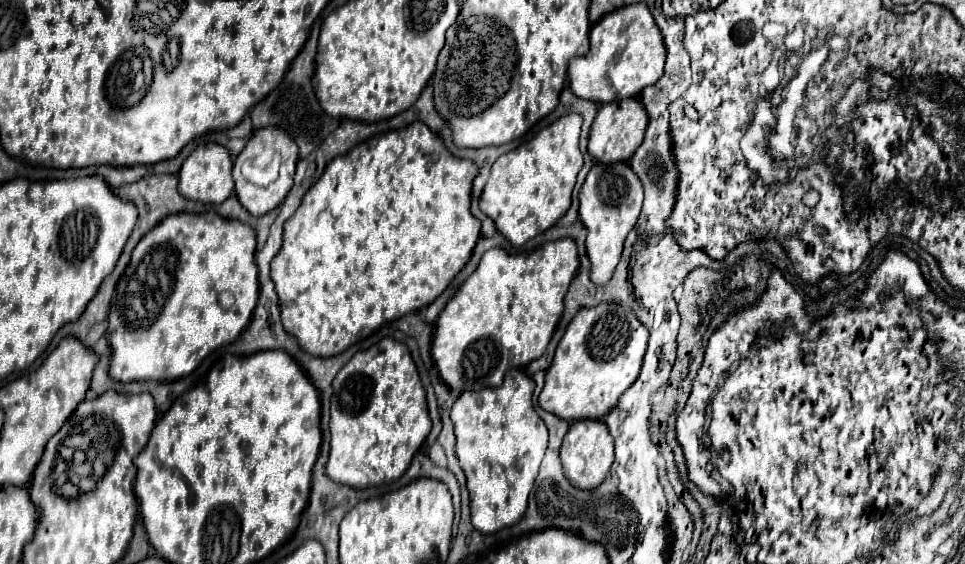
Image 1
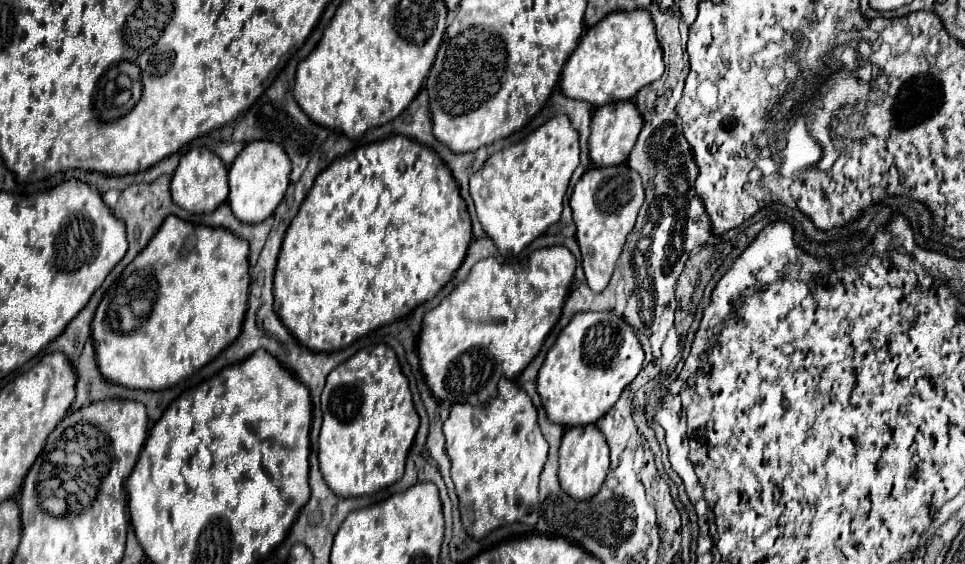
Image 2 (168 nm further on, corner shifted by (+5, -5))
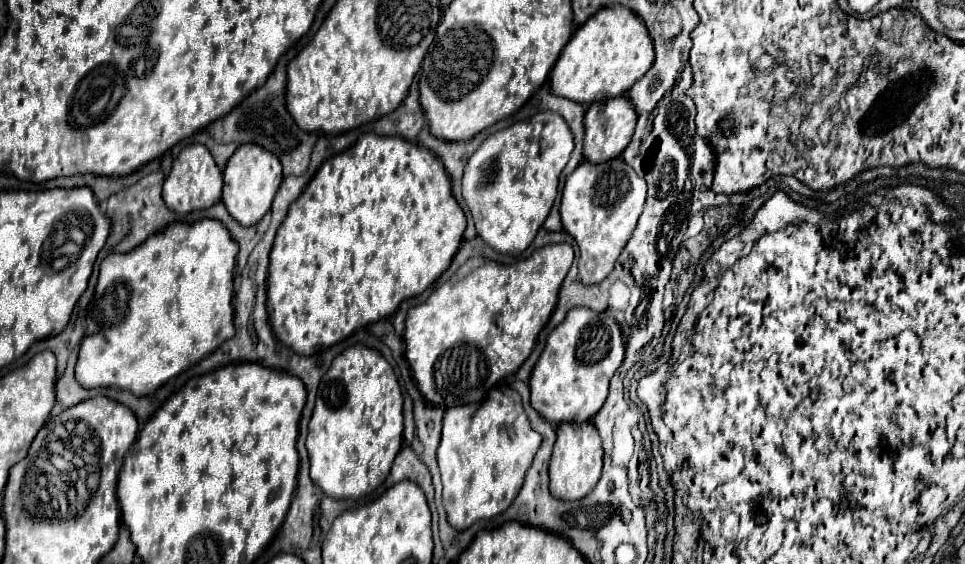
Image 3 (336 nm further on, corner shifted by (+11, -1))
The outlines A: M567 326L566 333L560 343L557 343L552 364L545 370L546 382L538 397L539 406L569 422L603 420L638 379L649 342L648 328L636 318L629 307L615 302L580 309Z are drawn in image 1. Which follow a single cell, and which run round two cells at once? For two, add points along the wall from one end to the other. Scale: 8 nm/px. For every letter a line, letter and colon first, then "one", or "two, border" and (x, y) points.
A: one

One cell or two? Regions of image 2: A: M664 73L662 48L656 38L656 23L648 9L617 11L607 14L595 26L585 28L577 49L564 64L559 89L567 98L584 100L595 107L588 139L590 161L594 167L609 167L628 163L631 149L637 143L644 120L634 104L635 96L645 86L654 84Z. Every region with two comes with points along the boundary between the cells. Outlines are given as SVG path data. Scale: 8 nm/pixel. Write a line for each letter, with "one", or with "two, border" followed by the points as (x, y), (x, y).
A: two, border (633, 101), (619, 100), (595, 108)

